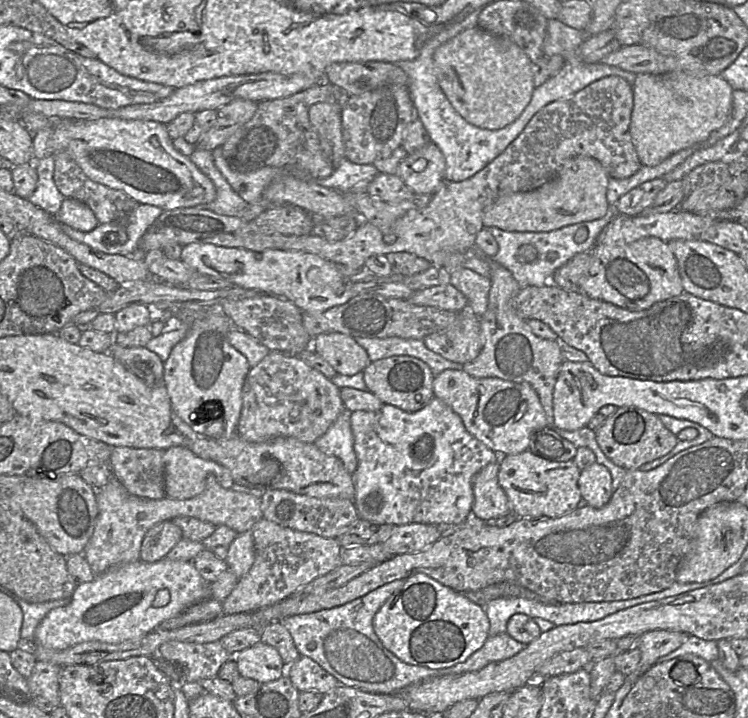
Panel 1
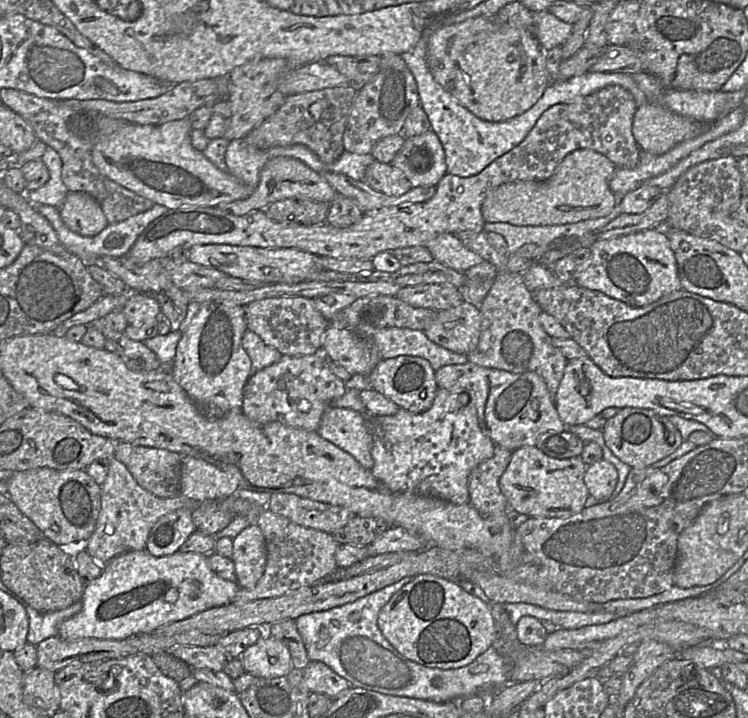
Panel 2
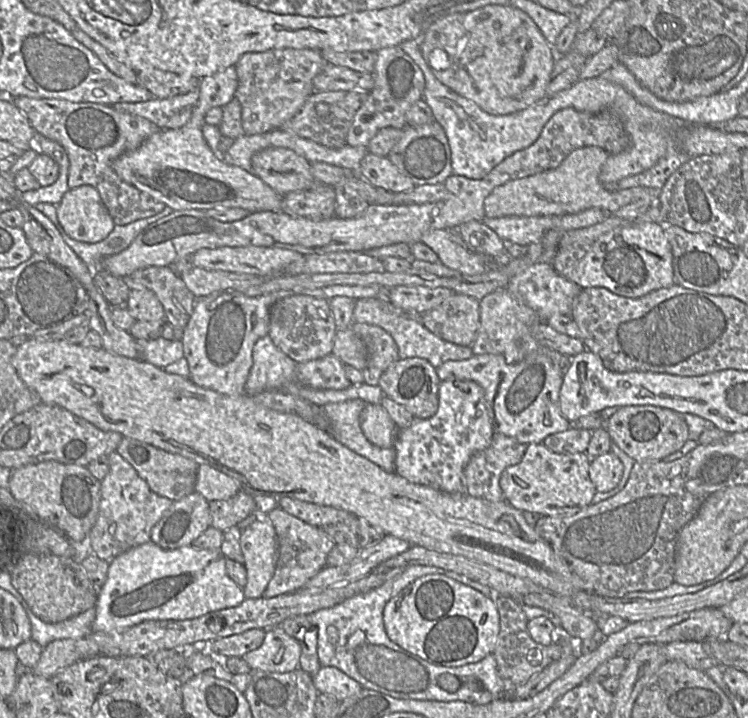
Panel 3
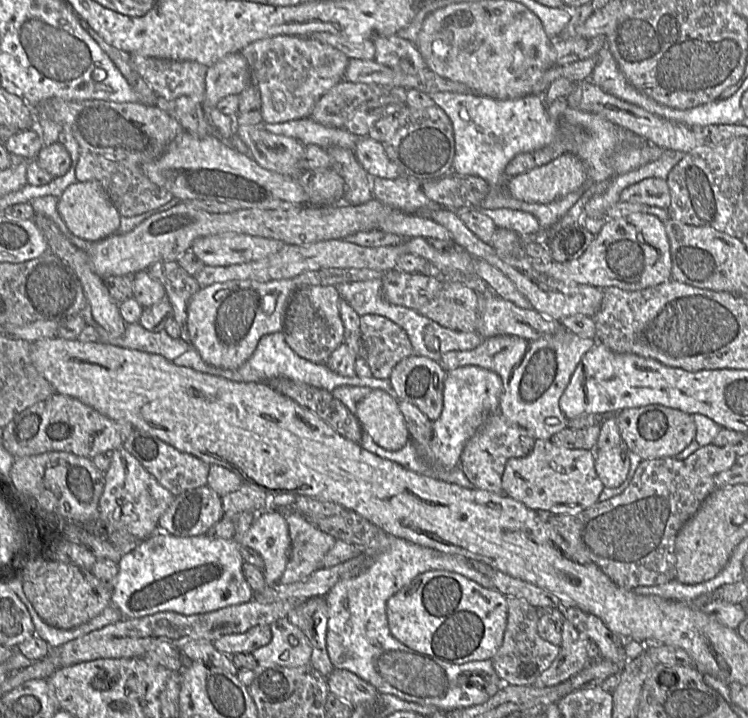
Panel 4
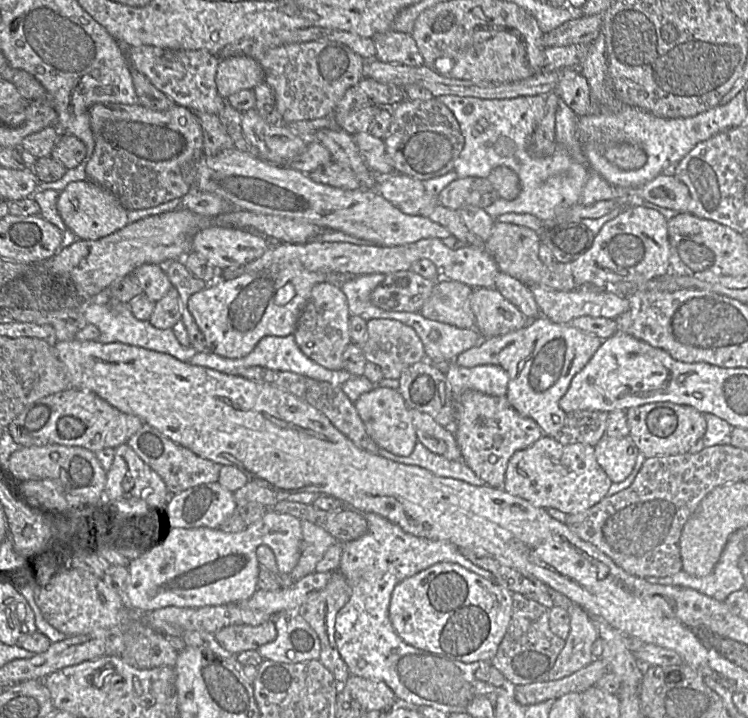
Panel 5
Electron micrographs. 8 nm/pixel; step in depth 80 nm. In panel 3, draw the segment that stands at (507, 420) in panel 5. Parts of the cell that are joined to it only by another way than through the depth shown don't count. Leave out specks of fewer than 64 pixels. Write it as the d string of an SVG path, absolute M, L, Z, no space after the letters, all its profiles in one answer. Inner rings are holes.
M495 431L489 447L474 453L463 471L464 491L491 502L504 500L500 477L509 466L519 463L528 445Z

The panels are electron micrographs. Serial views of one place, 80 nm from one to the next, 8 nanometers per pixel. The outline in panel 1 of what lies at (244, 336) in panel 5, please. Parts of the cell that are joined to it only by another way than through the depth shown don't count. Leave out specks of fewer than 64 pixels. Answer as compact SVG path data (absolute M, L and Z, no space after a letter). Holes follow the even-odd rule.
M222 310L194 323L188 335L173 347L164 361L163 376L172 411L179 418L194 425L197 421L194 417L223 417L223 437L227 439L237 435L242 410L242 388L250 369L247 358L229 342L228 334L233 328L232 321Z

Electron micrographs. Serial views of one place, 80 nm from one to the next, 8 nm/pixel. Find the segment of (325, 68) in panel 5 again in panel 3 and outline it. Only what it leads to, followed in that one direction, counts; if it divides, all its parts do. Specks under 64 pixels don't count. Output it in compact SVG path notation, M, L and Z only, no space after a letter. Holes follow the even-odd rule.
M274 49L249 52L235 64L238 87L234 95L242 109L245 135L257 135L284 126L314 93L313 79L328 64L320 51L312 49Z

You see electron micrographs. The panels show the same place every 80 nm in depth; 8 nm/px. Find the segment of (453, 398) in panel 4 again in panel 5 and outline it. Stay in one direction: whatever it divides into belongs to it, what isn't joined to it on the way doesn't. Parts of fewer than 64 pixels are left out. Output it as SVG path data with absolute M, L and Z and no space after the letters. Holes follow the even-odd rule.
M454 361L450 364L449 370L445 374L445 377L450 386L452 396L456 401L456 409L457 409L457 399L466 390L476 390L491 396L505 396L509 382L508 373L498 365L479 365L472 368L466 368L456 365Z

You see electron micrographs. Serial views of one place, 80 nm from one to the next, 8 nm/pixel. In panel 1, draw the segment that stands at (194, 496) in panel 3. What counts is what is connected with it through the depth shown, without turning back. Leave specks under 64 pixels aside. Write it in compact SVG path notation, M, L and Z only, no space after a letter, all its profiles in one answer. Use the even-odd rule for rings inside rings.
M172 520L156 524L146 532L143 538L140 560L147 563L162 560L181 539L182 531Z

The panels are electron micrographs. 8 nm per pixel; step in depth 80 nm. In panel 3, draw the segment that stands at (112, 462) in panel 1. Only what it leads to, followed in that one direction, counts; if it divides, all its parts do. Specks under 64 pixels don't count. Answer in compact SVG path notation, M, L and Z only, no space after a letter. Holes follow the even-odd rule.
M128 437L122 439L115 451L133 466L157 495L178 501L194 491L199 466L196 461Z

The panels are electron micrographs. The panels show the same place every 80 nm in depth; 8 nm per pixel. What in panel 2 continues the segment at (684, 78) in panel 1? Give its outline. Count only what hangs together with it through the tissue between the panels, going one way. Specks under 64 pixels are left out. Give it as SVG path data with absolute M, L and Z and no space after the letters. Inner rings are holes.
M645 103L635 111L632 133L642 152L662 155L710 124L699 123L658 104Z

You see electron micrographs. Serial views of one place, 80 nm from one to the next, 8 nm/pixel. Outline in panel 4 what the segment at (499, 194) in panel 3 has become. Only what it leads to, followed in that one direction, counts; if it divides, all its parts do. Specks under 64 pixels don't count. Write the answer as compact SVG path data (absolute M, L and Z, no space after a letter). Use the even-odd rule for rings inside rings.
M566 153L544 166L511 178L505 189L517 200L547 204L580 189L586 178L581 159ZM648 178L623 190L619 202L631 202L668 209L671 196L667 181Z

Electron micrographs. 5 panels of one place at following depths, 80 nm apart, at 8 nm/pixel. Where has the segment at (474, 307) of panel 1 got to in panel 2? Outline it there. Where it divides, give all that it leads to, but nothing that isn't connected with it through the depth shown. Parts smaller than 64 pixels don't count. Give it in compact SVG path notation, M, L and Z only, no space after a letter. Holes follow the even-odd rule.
M483 261L481 264L465 271L464 275L466 281L458 290L464 301L480 307L493 285L496 268L491 263Z

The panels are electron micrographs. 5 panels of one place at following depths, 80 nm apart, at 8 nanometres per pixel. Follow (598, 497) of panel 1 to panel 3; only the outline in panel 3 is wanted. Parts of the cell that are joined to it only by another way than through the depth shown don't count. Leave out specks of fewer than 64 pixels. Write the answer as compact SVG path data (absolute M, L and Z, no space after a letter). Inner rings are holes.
M611 451L592 459L589 467L589 476L597 492L609 492L616 488L623 472L623 463Z

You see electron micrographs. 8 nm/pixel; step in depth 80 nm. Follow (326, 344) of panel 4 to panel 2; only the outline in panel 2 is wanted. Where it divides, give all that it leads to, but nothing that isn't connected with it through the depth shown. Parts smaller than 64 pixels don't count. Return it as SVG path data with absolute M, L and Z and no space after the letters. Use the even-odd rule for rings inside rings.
M263 299L249 303L244 311L247 330L257 334L265 344L282 355L304 356L321 352L321 336L329 326L329 321L315 308L313 299Z

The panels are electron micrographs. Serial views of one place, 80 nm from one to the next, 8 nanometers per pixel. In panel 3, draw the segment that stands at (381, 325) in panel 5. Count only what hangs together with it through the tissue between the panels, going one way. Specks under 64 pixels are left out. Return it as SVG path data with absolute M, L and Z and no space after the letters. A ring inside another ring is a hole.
M353 323L351 329L367 348L367 365L363 370L364 383L377 386L383 372L392 363L400 360L398 347L392 336L378 326Z

